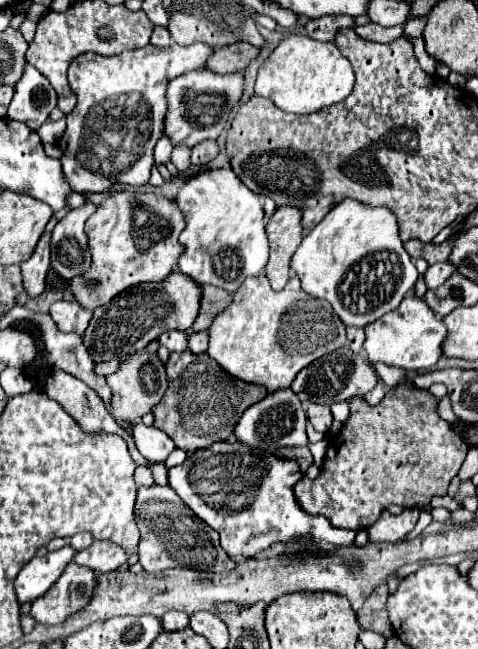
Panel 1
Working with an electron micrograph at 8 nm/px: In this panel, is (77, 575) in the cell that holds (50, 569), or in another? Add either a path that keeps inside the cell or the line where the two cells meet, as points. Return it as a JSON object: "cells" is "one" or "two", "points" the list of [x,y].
{"cells":"two","points":[[32,603],[37,601],[38,597],[42,597],[44,593],[48,592],[48,589],[62,576],[64,569],[70,564],[70,561],[74,560]]}

